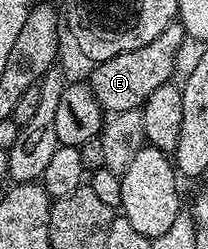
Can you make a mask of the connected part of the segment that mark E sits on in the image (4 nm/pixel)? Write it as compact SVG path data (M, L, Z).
M175 21L152 40L152 44L144 44L144 48L136 48L132 52L124 52L120 56L112 56L108 60L97 63L93 67L88 85L93 90L96 100L102 105L107 115L129 110L141 110L142 106L156 92L156 88L167 85L174 74L174 65L178 62L178 53L182 50L182 41L188 35L181 22Z

